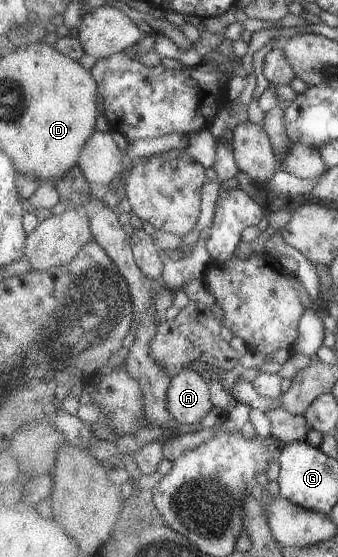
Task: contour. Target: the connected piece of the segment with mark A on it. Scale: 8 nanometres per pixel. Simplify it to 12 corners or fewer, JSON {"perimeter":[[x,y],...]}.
{"perimeter":[[190,368],[171,376],[168,410],[182,424],[214,408],[210,385]]}

